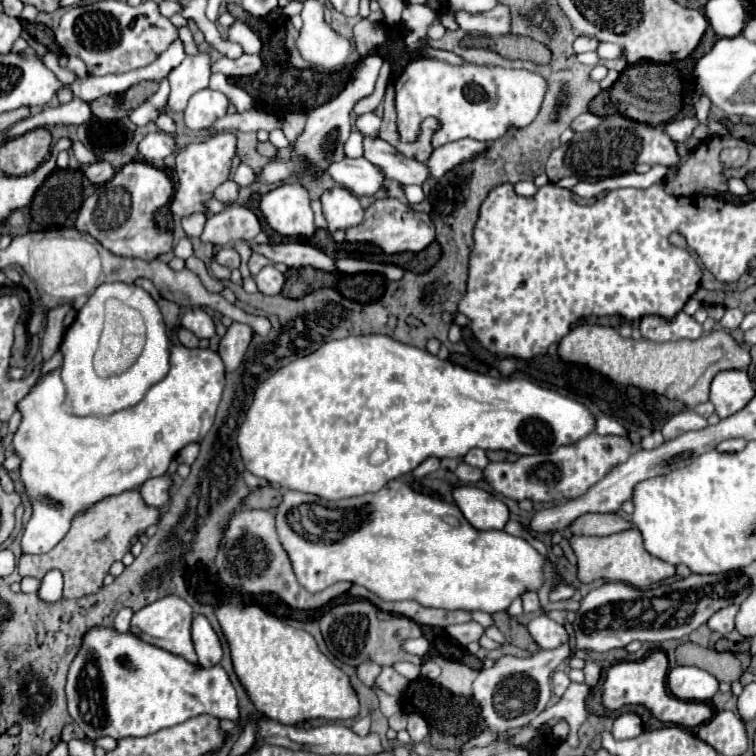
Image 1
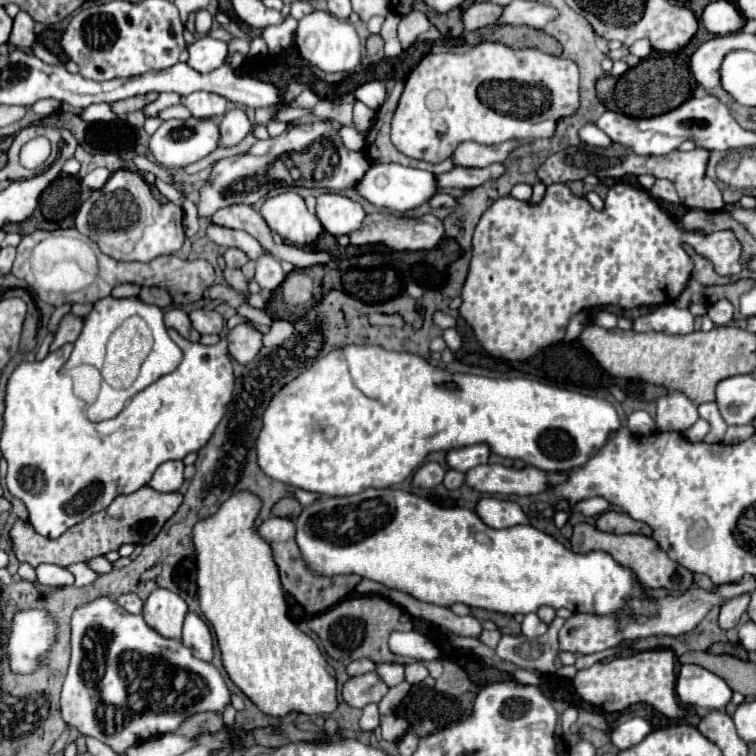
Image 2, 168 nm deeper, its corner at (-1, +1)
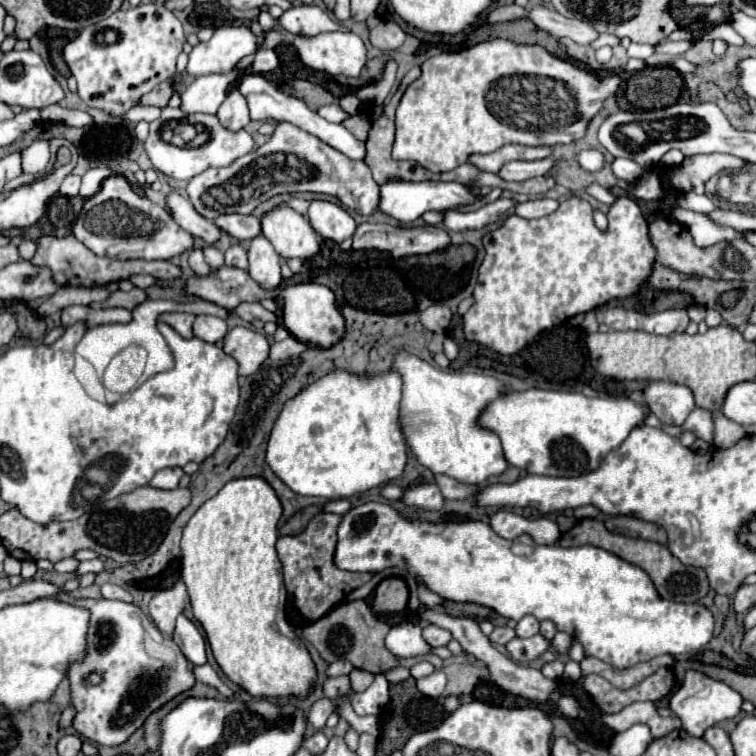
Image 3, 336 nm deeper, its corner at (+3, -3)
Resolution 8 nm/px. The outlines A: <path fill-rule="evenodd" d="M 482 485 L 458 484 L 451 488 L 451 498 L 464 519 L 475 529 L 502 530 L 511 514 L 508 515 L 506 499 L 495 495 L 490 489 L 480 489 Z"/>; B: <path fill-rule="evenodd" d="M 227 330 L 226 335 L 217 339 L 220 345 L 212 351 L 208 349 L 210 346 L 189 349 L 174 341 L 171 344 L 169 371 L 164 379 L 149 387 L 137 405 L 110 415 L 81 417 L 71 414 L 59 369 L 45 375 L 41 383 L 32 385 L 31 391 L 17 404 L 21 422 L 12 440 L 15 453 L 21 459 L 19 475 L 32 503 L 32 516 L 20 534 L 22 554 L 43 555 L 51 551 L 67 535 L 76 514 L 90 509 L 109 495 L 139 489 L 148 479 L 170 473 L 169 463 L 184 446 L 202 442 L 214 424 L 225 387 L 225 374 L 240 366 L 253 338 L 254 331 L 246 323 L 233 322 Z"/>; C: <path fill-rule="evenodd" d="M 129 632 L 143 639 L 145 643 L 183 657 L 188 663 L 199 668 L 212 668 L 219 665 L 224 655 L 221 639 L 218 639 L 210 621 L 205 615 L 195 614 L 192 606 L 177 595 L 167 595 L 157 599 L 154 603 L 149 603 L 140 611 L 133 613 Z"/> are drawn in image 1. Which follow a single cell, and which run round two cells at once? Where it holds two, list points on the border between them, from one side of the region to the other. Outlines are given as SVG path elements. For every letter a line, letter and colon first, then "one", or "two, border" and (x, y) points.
A: one
B: two, border (215, 348), (215, 351), (221, 358), (225, 373)
C: two, border (195, 614), (191, 621), (191, 640), (199, 666)

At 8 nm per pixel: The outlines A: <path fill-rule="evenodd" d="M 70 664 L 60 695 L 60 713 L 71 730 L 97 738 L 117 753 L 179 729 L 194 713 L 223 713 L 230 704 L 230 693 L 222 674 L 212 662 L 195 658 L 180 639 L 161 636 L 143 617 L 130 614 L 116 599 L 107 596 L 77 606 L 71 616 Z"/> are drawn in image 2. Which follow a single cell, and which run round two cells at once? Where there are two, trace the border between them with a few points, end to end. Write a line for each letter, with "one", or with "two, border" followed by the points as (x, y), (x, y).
A: one

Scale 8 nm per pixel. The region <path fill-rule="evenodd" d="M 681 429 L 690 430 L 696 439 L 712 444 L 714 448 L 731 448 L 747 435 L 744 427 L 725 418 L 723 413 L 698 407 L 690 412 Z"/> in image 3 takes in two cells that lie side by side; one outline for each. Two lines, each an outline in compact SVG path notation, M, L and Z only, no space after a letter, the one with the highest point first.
M696 407L690 412L681 429L690 430L696 439L712 444L714 442L715 422L711 410Z
M721 412L713 415L713 421L715 422L714 442L712 443L714 448L731 448L747 435L744 427L725 418Z

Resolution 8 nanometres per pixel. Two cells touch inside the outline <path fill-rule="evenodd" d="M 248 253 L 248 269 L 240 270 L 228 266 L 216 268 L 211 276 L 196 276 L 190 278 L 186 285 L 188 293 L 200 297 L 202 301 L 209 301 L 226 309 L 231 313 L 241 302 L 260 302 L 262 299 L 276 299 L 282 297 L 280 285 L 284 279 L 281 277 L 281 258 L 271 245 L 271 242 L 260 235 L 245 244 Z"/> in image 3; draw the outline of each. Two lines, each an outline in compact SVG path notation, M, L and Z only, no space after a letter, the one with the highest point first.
M260 235L245 244L248 253L249 275L263 290L280 287L284 279L281 277L281 258L271 242Z
M228 266L216 268L211 276L190 278L186 285L188 293L226 309L231 313L241 302L260 302L262 299L282 297L282 288L263 290L251 278L248 269Z

